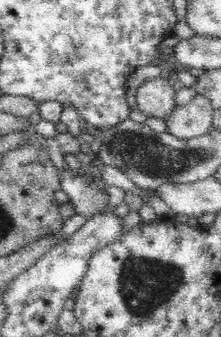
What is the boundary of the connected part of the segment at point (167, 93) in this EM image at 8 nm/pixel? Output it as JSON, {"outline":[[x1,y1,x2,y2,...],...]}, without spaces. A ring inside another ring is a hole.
{"outline":[[147,79,136,93,138,109,146,117,157,117,166,121,177,108,175,89,168,79]]}

